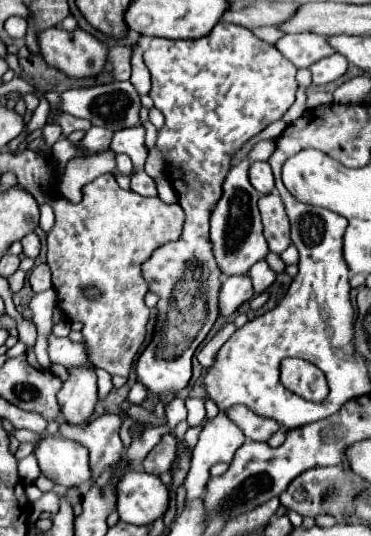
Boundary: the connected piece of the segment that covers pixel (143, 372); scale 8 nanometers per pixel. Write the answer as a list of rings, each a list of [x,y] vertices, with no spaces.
[[[218,22],[212,28],[212,32],[200,40],[152,38],[144,52],[144,60],[152,74],[150,98],[154,100],[154,106],[160,108],[166,116],[164,128],[158,130],[156,146],[166,164],[166,178],[170,180],[172,188],[178,194],[178,204],[186,212],[182,238],[156,248],[152,252],[152,256],[142,264],[142,274],[144,274],[144,280],[148,282],[148,290],[160,296],[160,300],[156,304],[160,318],[162,318],[162,314],[166,318],[162,322],[162,328],[152,336],[152,342],[146,346],[146,350],[140,354],[140,358],[136,362],[136,380],[146,386],[148,394],[162,398],[166,394],[176,394],[188,386],[188,382],[192,378],[192,356],[194,356],[198,344],[204,340],[204,334],[208,334],[208,330],[214,326],[214,322],[219,317],[218,297],[222,272],[216,266],[216,260],[212,254],[208,222],[210,222],[210,214],[212,214],[216,202],[222,196],[222,182],[230,170],[232,158],[238,154],[238,150],[250,138],[254,138],[268,124],[272,124],[284,116],[284,112],[296,100],[294,94],[296,94],[298,82],[296,82],[296,66],[292,62],[288,62],[288,58],[276,46],[270,46],[270,44],[258,40],[244,26],[236,26],[236,24],[228,24],[228,22]]]

